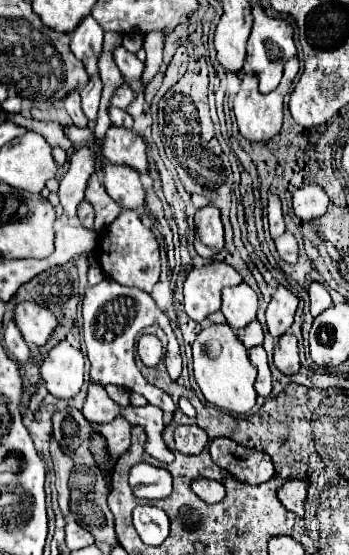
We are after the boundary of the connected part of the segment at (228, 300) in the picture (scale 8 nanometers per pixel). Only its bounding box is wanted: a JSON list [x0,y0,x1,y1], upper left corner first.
[222,283,258,329]

